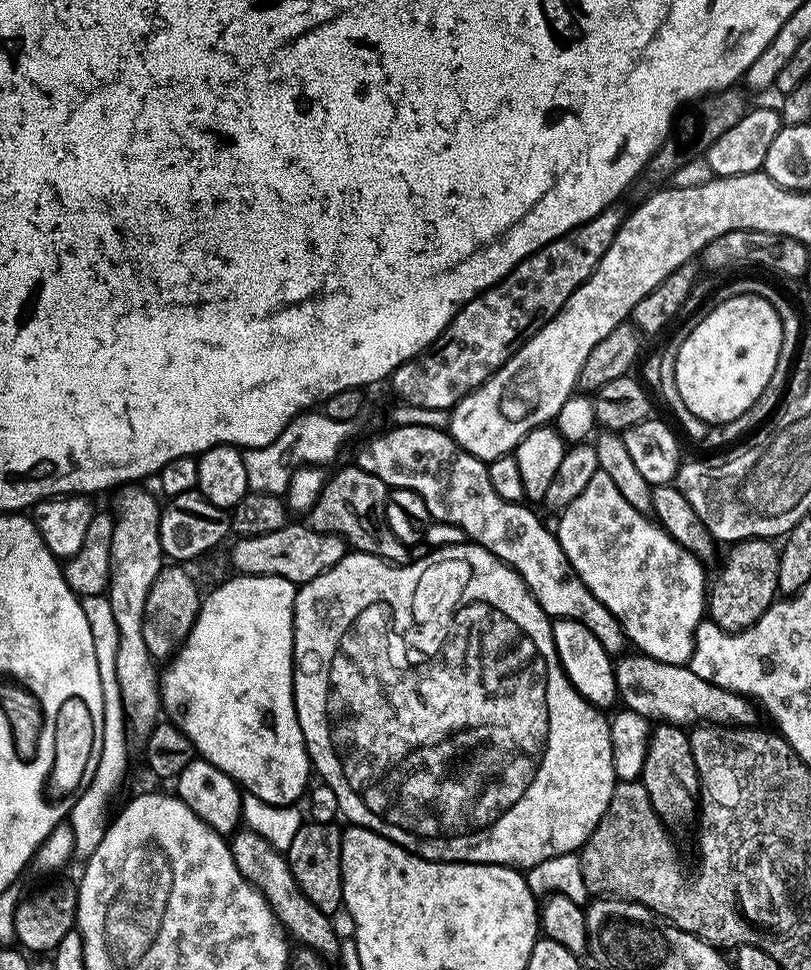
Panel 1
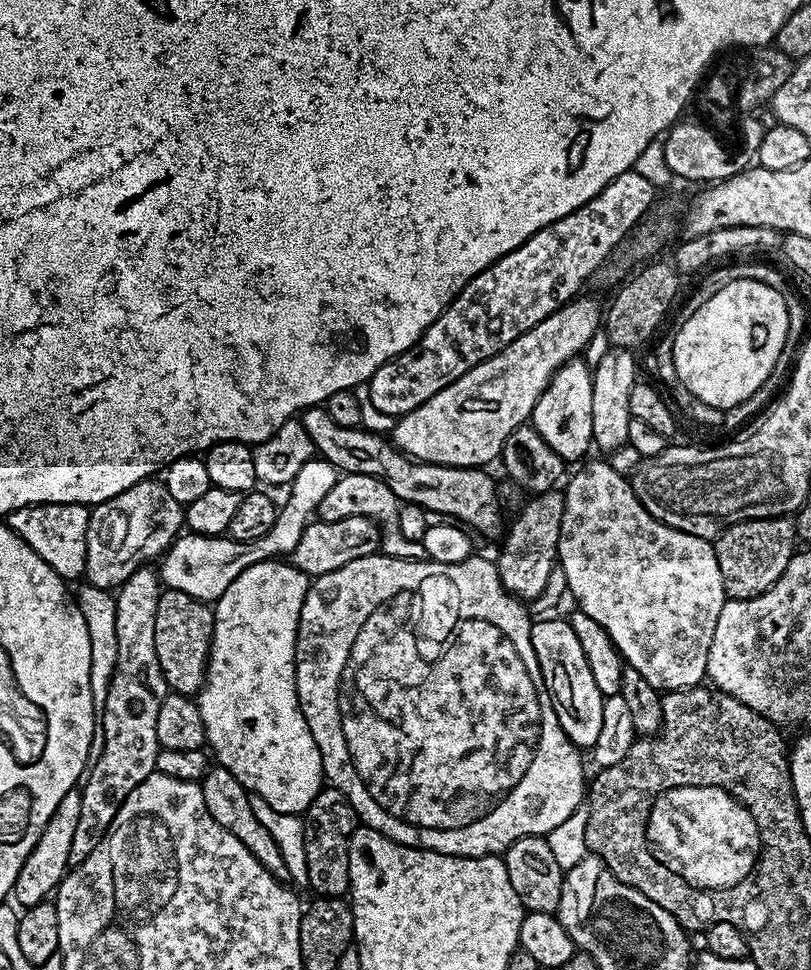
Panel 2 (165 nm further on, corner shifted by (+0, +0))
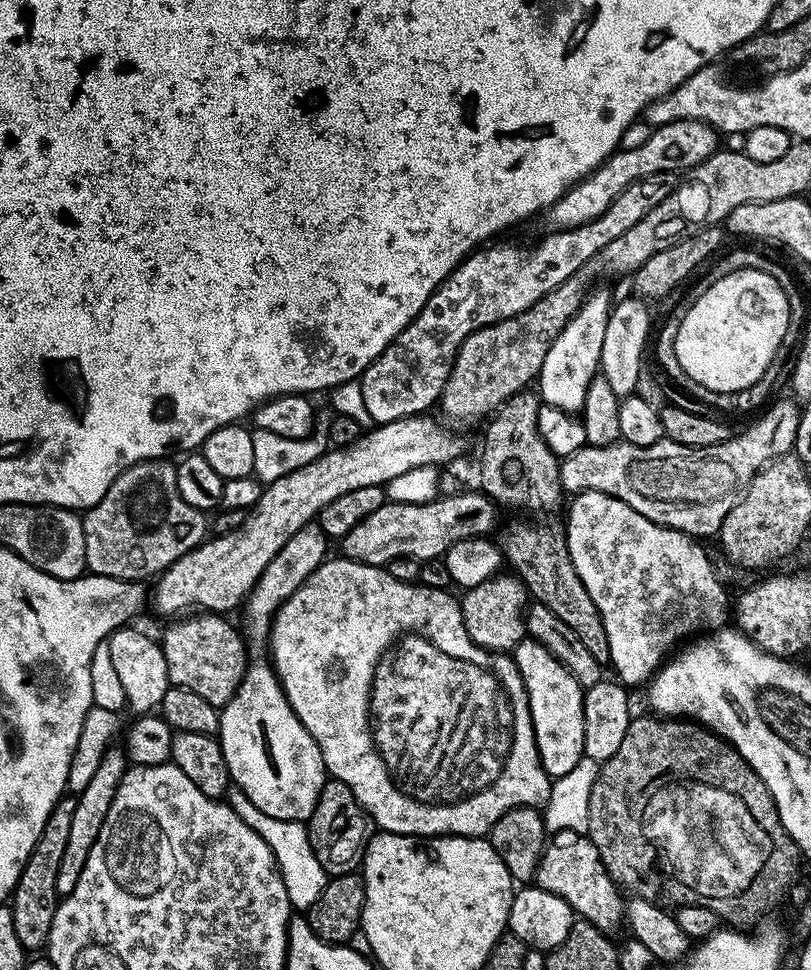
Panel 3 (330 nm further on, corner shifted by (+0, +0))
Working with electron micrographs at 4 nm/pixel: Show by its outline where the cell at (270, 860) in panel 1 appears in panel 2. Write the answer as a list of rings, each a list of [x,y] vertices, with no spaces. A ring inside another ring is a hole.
[[[212,766],[204,773],[199,785],[202,790],[202,802],[206,802],[210,818],[214,818],[214,822],[218,822],[222,830],[230,830],[230,834],[234,834],[234,838],[238,838],[238,842],[242,842],[242,846],[246,846],[246,850],[250,850],[250,854],[254,854],[254,858],[258,858],[258,862],[266,866],[270,875],[281,882],[287,881],[286,862],[282,862],[278,842],[274,842],[274,834],[270,834],[270,830],[266,830],[262,822],[258,822],[258,814],[254,814],[254,806],[250,806],[250,794],[244,789],[242,782],[238,782],[238,778],[230,774],[230,770]]]

